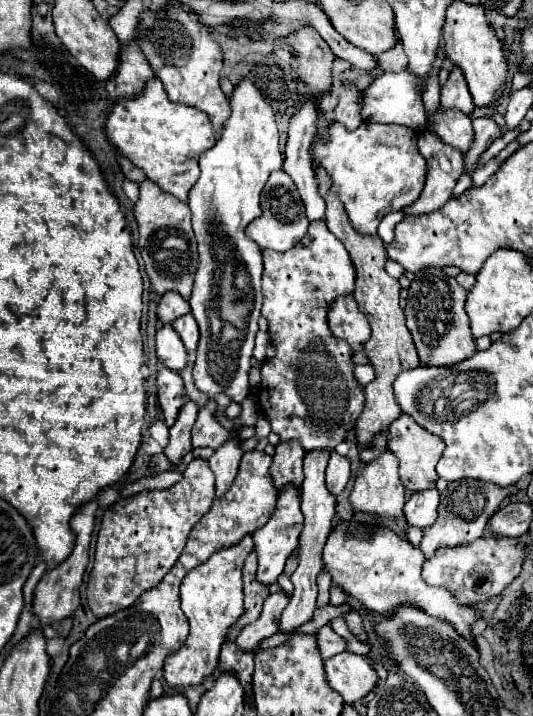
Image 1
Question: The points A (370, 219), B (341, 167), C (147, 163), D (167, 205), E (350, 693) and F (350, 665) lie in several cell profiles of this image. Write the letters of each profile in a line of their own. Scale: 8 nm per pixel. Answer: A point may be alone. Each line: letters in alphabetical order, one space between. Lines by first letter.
A B
C
D
E F

